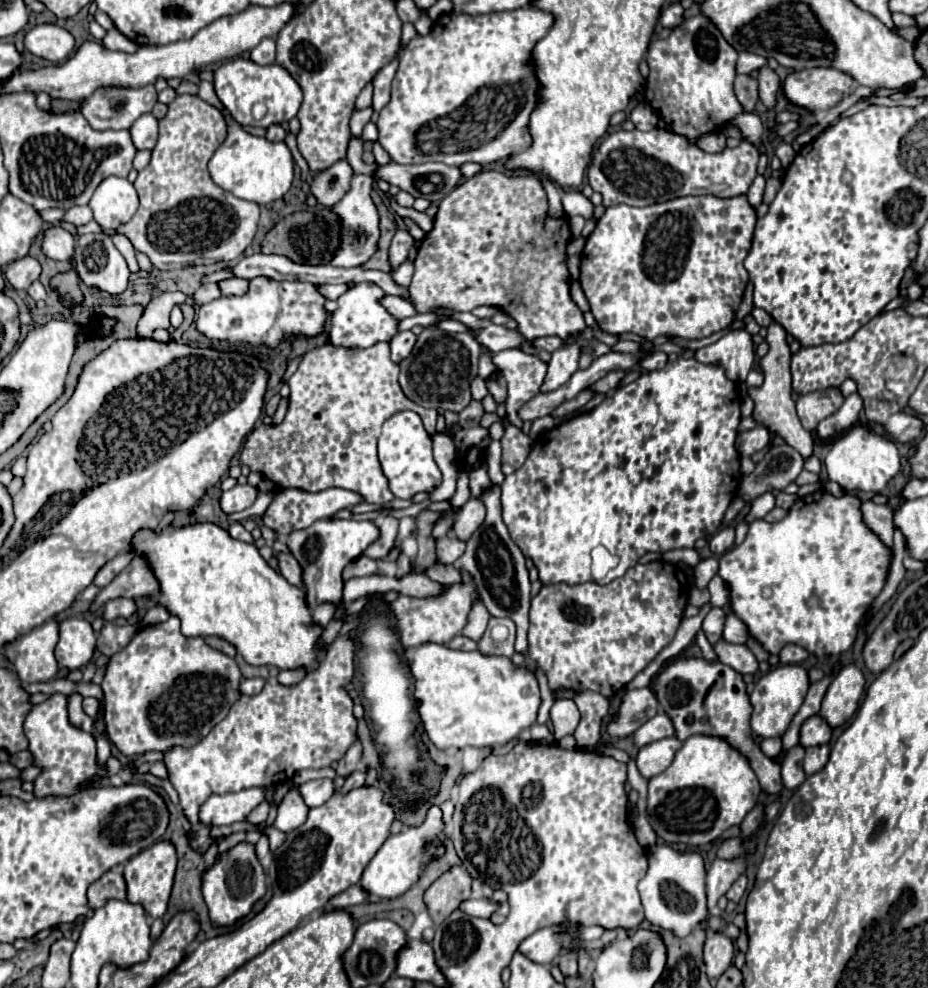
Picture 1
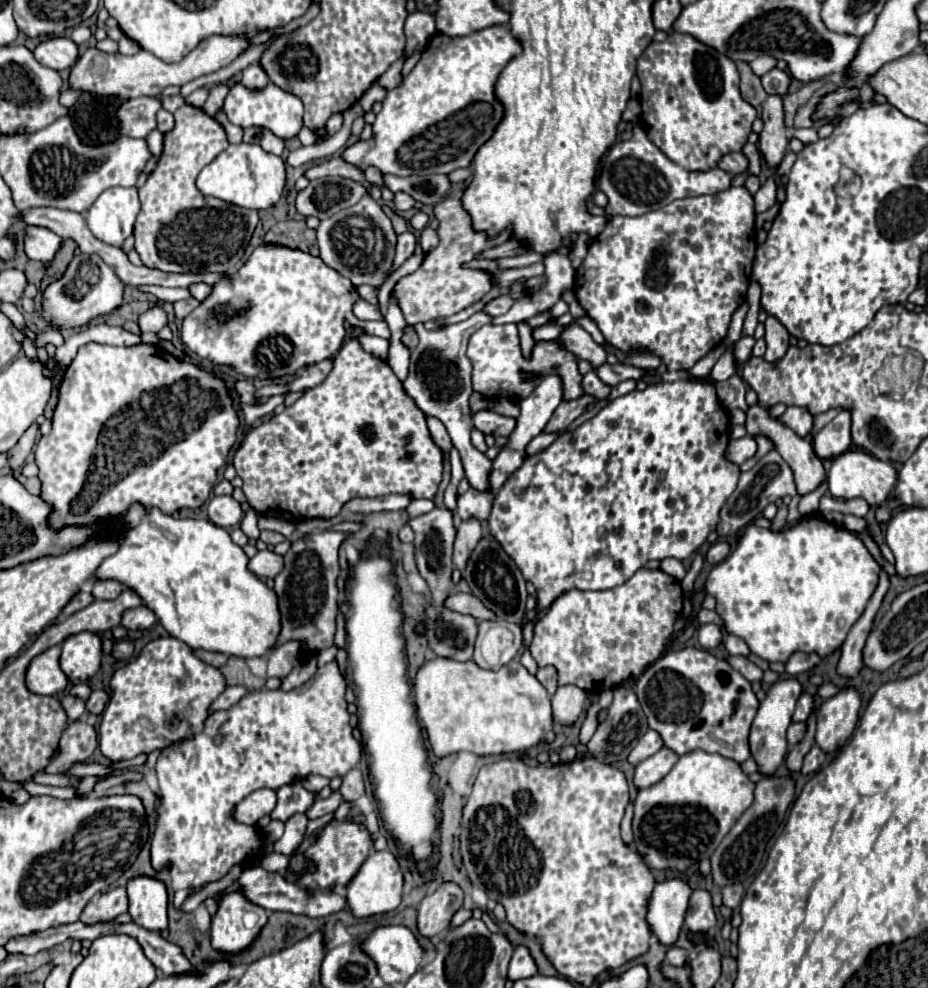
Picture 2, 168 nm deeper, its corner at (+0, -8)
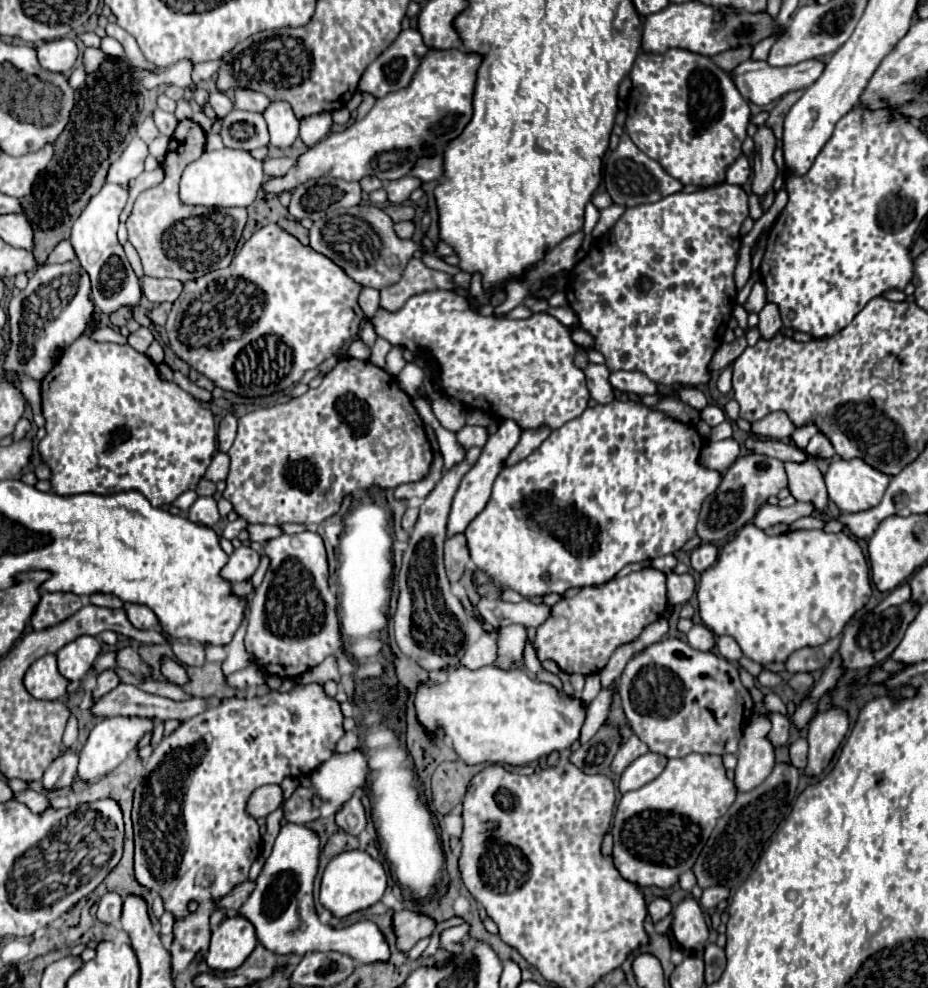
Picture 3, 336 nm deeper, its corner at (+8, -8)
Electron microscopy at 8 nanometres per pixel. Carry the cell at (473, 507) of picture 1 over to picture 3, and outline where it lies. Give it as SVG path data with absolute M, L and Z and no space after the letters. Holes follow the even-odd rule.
M463 534L449 538L445 542L445 570L447 570L447 578L451 584L459 582L467 562L469 562L469 554L467 554L467 542Z

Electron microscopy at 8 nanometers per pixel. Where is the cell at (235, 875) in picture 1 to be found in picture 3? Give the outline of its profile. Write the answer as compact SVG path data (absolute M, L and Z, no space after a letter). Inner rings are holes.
M237 914L227 916L219 928L213 930L211 948L207 952L207 966L211 970L229 972L239 968L257 946L255 928Z

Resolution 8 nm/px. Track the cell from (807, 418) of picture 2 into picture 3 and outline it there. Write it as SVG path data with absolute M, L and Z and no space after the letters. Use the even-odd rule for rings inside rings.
M771 412L769 416L751 424L751 434L765 440L789 440L795 426L783 412Z

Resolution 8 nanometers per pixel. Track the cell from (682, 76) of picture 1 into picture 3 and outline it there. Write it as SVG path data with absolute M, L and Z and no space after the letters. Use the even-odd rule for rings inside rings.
M671 48L665 54L639 52L631 70L631 100L627 106L625 130L635 146L649 158L657 160L667 174L677 178L681 184L693 184L701 188L719 186L725 182L725 170L739 158L741 144L747 136L747 126L751 120L747 100L735 90L729 74L721 70L711 58Z

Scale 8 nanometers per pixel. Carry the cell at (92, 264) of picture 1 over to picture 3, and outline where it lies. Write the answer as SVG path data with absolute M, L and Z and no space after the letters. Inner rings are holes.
M79 262L39 266L29 278L27 288L19 290L9 302L9 346L5 350L3 370L43 380L57 362L55 352L67 350L85 332L95 308L89 296L91 284Z

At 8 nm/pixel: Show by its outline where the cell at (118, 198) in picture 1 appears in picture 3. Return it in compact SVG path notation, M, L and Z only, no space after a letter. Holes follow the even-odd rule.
M105 184L97 196L91 198L87 208L81 212L77 222L71 230L71 246L77 254L77 260L81 268L91 278L91 294L95 306L103 314L113 314L121 306L137 306L141 300L141 288L139 278L135 276L123 246L117 240L117 226L119 226L119 214L123 212L127 204L127 190L123 190L117 184Z

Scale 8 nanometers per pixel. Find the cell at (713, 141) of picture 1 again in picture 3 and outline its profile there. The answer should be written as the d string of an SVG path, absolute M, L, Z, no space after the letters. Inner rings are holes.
M741 154L737 158L735 164L731 164L727 168L727 180L729 184L737 184L737 186L743 186L747 180L749 180L749 174L751 174L751 166L749 166L749 160L745 154Z

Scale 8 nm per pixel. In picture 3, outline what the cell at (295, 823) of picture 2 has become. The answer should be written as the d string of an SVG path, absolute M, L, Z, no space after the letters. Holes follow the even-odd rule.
M283 824L273 844L271 856L265 860L263 870L255 880L255 890L237 910L239 916L247 918L255 926L255 934L261 946L273 954L307 954L335 950L351 956L359 964L377 960L389 960L389 946L379 928L369 922L357 922L353 926L335 930L323 926L313 910L313 880L319 868L319 836L299 824Z

